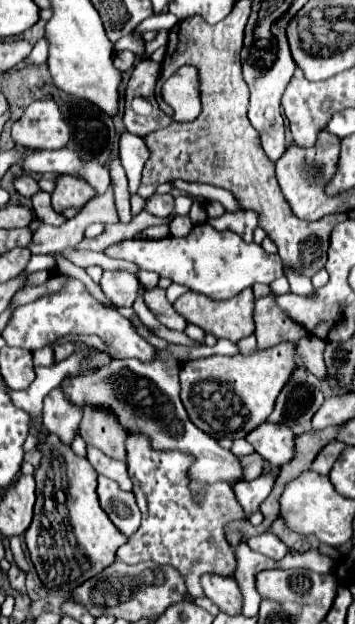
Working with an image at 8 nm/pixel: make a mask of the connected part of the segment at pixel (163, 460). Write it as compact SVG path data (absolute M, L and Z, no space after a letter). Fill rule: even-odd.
M128 435L126 451L128 473L134 481L134 495L142 521L140 529L128 539L126 545L118 549L118 559L124 563L154 561L176 567L186 575L192 597L204 597L200 577L206 573L234 579L238 561L236 551L230 547L224 535L224 527L246 517L234 489L230 485L212 485L210 493L206 493L206 501L202 501L198 507L190 497L186 481L190 457L182 453L156 453L148 447L148 441L142 435ZM194 559L198 559L196 565Z

